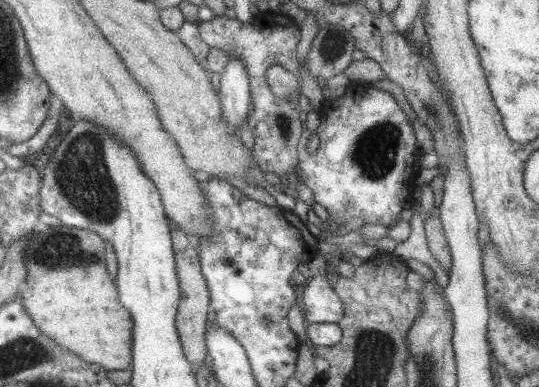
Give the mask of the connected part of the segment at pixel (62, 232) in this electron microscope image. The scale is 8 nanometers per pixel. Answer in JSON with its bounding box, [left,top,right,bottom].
[18,226,131,371]

